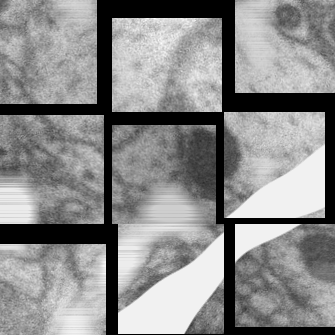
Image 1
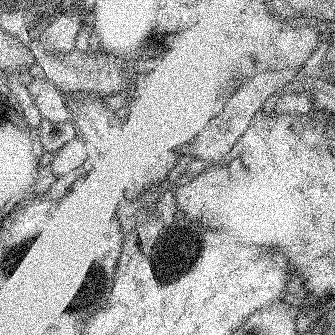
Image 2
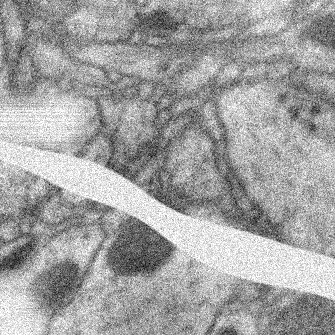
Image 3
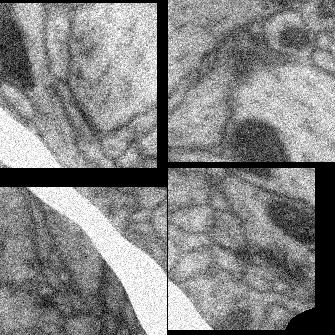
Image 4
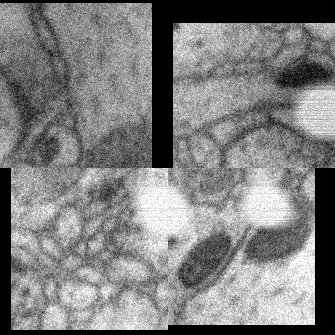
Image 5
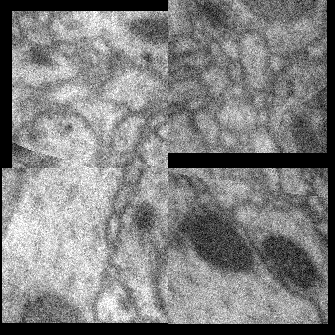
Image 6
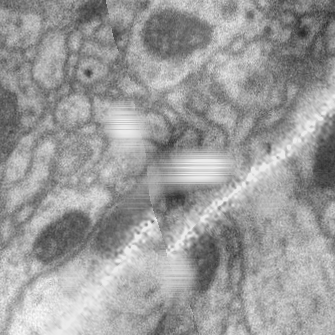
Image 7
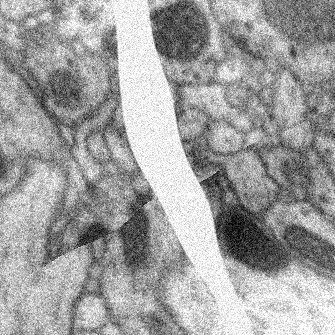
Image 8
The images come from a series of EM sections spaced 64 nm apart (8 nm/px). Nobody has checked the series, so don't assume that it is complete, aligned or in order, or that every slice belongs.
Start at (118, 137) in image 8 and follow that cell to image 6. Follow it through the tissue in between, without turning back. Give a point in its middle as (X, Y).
(161, 156)

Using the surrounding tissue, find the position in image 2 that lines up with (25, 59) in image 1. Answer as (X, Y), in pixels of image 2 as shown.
(294, 100)

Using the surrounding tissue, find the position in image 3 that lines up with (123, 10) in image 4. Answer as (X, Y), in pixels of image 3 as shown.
(326, 159)

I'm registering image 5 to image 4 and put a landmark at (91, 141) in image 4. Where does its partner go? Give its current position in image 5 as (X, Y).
(216, 130)

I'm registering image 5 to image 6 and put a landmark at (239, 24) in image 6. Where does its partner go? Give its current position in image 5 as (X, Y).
(77, 205)

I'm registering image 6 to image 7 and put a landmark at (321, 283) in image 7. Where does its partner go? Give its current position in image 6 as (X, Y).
(30, 247)

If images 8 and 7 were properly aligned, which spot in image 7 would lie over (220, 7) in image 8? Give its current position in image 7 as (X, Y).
(124, 12)

